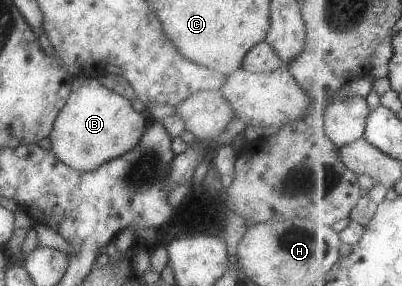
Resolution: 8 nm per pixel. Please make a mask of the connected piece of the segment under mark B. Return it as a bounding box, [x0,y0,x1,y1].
[48,77,146,171]

